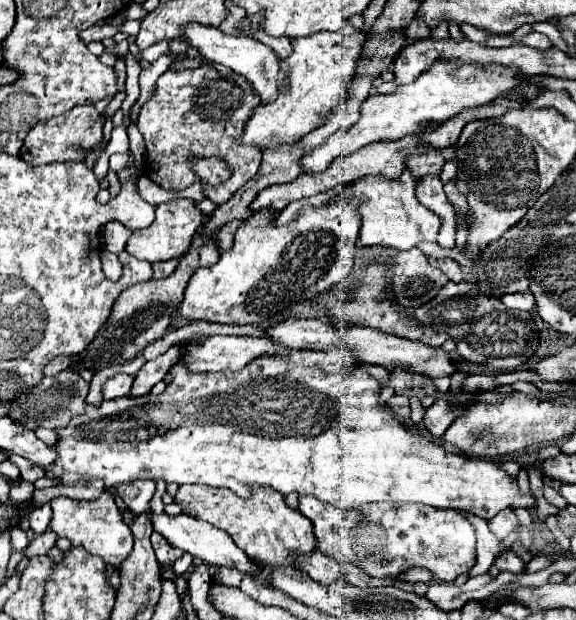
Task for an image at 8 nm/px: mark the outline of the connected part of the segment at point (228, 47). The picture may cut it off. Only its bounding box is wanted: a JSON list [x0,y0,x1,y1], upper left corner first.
[179,22,281,104]

